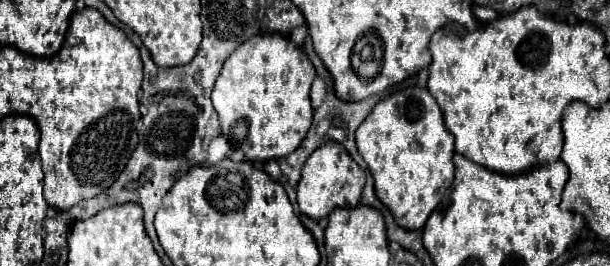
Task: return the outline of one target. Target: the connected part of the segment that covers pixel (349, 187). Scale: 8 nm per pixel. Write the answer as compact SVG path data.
M324 142L302 168L302 178L296 190L300 212L312 220L320 220L334 208L354 208L360 204L364 182L366 176L362 168L350 158L350 154L346 154L346 148L338 146L338 142Z

